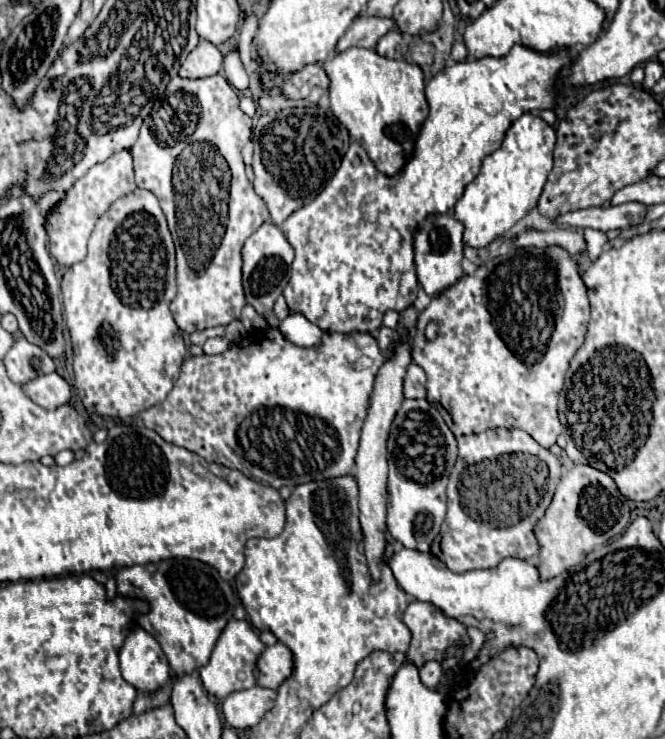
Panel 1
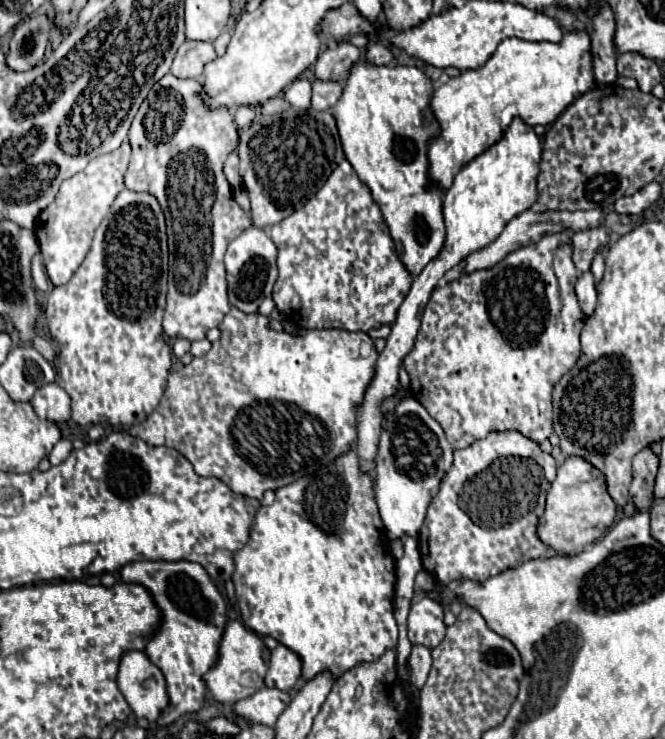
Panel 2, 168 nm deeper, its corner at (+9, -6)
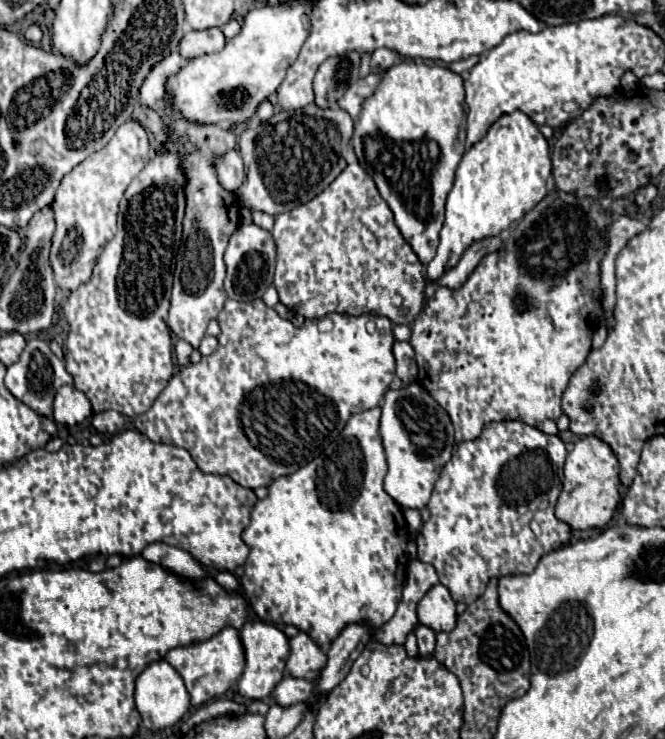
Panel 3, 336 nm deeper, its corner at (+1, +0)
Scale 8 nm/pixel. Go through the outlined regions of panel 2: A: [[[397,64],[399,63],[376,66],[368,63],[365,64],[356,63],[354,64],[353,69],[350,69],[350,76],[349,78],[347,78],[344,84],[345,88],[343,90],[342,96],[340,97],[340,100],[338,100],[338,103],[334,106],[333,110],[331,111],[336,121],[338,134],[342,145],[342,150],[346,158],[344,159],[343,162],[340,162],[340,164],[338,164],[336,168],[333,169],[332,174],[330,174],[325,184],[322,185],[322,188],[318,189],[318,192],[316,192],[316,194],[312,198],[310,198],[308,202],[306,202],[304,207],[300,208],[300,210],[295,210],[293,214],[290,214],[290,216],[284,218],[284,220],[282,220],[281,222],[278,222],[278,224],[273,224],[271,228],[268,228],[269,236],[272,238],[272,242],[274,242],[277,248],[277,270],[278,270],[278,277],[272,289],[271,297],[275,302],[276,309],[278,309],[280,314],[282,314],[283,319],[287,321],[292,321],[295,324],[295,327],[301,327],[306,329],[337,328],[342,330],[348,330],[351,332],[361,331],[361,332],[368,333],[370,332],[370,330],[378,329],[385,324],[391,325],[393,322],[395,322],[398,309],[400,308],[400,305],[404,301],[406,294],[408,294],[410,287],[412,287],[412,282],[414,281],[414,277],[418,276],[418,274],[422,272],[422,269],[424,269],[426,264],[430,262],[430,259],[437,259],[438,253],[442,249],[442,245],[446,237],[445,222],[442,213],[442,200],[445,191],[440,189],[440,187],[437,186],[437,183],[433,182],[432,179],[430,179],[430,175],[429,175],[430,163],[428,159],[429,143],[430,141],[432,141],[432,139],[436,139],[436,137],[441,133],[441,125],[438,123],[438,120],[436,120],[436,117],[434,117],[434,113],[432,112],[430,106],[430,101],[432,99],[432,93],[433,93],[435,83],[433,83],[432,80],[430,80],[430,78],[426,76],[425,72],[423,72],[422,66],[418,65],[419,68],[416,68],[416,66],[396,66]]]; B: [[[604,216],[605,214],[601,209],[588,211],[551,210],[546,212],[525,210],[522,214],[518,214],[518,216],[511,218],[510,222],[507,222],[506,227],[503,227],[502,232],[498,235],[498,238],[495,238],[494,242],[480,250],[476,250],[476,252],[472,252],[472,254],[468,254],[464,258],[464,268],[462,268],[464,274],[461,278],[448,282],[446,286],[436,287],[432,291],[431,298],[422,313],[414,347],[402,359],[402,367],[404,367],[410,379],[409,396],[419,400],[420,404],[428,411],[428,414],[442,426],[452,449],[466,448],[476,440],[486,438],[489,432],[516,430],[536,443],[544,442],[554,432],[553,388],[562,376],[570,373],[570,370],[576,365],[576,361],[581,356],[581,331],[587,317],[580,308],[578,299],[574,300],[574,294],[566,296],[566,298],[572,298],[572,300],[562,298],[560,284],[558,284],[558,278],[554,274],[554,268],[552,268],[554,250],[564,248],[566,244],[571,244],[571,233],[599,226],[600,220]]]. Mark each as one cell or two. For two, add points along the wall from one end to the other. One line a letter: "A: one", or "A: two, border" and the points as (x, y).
A: two, border (345, 158), (369, 189), (373, 201), (379, 207), (397, 256), (415, 276)
B: two, border (570, 233), (565, 229), (546, 233), (537, 241), (510, 251), (493, 265), (464, 274)

